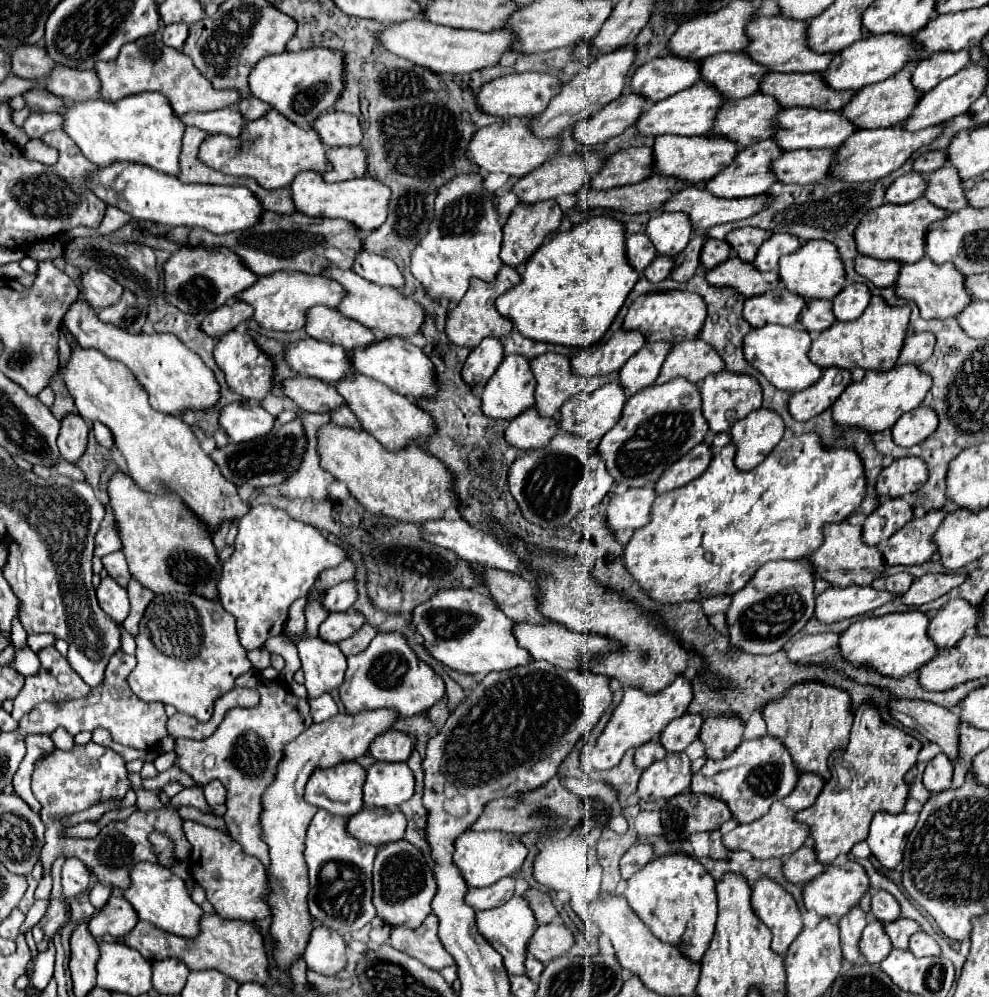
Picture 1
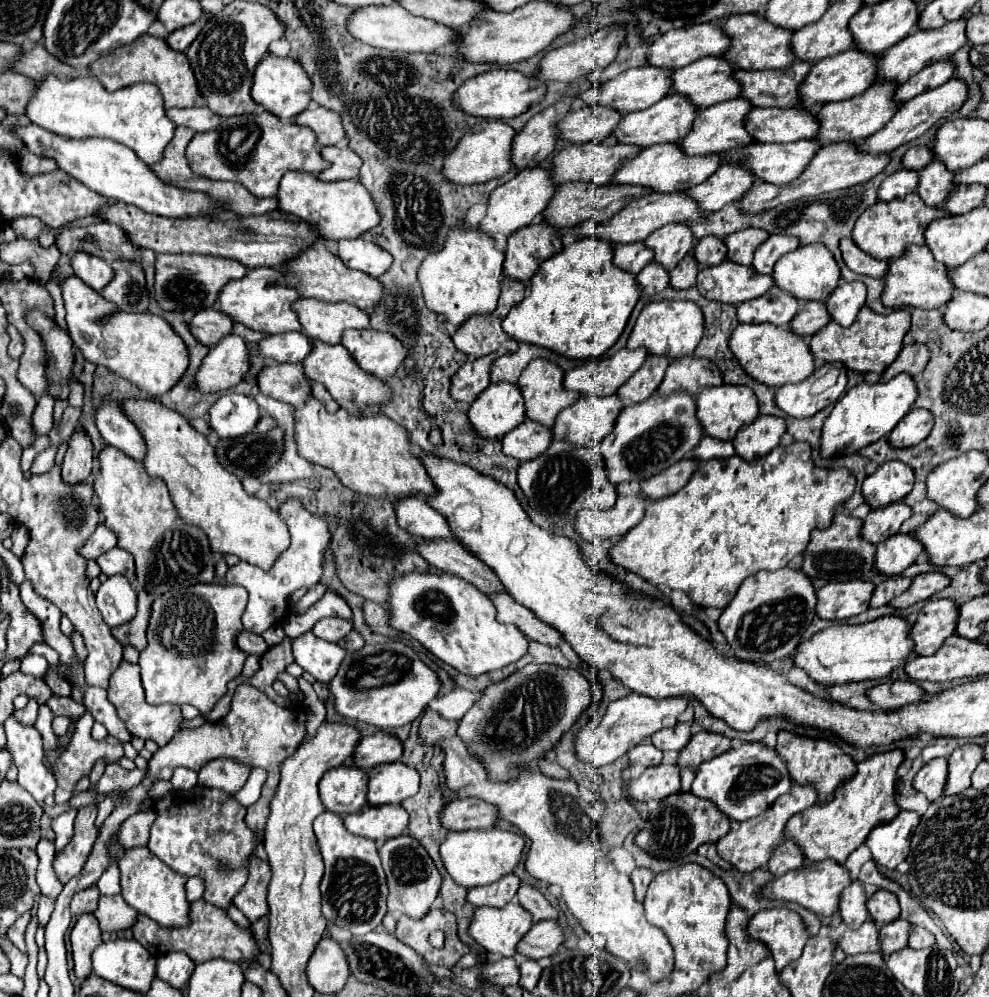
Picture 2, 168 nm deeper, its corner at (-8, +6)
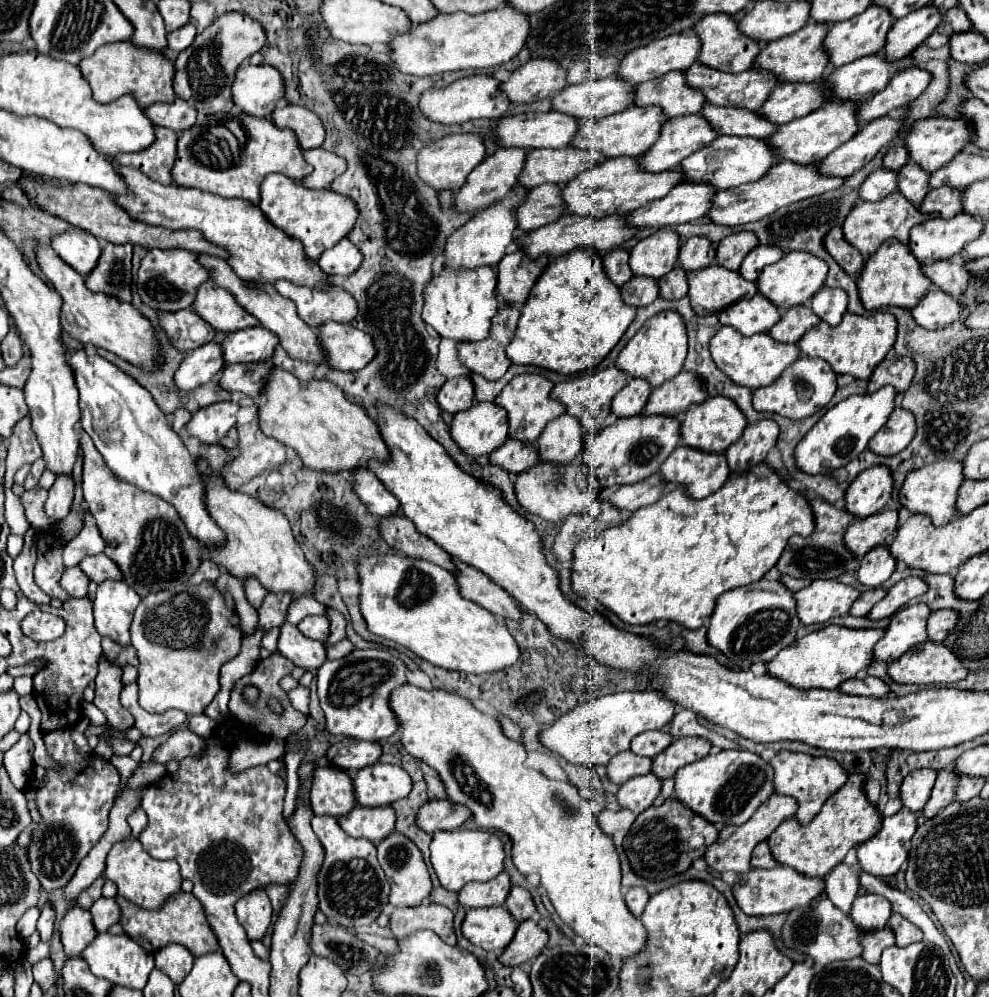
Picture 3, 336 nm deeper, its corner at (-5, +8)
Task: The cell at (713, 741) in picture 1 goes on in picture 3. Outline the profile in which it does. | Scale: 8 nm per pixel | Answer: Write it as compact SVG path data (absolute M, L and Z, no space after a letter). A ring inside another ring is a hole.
M705 738L673 740L665 752L661 752L653 758L651 774L655 774L659 780L673 778L681 766L705 758L709 754L709 750L711 750L711 744Z

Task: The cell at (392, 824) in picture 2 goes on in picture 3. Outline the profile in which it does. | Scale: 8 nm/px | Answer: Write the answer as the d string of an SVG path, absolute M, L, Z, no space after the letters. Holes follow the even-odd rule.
M357 806L339 818L339 826L353 838L365 838L377 844L395 830L395 814L391 806Z

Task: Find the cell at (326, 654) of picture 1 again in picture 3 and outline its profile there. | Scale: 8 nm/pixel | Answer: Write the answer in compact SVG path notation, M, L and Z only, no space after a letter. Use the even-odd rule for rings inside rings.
M289 622L281 626L281 634L277 640L277 652L285 656L287 660L291 660L295 666L301 666L305 670L319 668L327 660L325 646L321 646L321 642L317 640L309 640L297 630L297 626Z

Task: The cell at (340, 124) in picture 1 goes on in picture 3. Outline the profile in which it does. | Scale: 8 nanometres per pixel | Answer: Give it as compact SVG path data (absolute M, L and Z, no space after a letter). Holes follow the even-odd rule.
M287 104L283 108L275 108L271 114L271 122L277 128L289 128L295 132L301 150L319 148L325 138L325 128L321 120L303 106Z

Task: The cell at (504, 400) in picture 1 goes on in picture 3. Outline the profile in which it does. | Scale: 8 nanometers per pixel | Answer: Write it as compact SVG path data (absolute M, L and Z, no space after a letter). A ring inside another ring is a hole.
M475 402L469 410L455 414L449 432L463 454L477 458L497 450L507 440L507 428L505 410L493 402Z

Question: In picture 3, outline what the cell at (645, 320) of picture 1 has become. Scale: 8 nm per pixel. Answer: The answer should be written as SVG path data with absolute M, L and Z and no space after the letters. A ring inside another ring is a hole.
M663 312L645 322L645 326L629 340L629 344L621 350L615 366L623 370L631 378L643 378L651 384L651 388L659 388L663 382L677 376L683 368L687 354L687 332L683 318L677 312Z

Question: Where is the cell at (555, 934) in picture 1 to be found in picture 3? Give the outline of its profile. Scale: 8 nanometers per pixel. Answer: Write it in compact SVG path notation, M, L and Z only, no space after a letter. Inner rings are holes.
M525 920L517 926L515 936L509 942L509 946L503 950L503 954L499 956L499 962L503 966L517 968L517 966L533 960L535 956L539 956L539 952L545 948L545 944L547 944L547 932L543 928L539 928L533 920Z

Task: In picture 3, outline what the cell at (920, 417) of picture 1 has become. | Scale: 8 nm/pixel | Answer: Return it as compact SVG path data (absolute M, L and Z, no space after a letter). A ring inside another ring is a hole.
M897 408L889 416L887 426L883 426L871 440L869 450L879 456L899 454L915 436L915 418L909 410Z

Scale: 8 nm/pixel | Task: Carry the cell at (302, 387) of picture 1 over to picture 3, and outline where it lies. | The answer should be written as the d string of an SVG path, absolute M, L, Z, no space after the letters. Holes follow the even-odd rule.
M257 362L257 364L233 364L221 370L219 386L227 392L243 392L251 398L259 398L261 388L265 384L265 376L273 366L271 362Z

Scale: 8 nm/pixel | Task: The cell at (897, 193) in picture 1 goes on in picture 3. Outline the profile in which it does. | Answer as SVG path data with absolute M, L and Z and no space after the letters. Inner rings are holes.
M879 168L871 172L859 186L861 200L883 200L887 194L897 190L897 174L893 170Z

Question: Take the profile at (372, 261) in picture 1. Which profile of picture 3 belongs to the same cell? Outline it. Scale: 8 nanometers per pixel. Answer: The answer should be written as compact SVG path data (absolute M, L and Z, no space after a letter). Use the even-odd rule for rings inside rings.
M343 238L333 248L325 250L321 254L321 258L317 260L317 264L327 276L345 278L345 276L353 274L361 266L361 260L363 258L361 258L359 248L355 244L351 244L347 238Z

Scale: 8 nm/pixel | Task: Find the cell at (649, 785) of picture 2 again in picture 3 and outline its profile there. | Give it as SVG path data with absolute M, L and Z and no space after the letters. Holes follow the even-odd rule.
M645 774L631 778L625 786L621 786L617 792L617 802L621 808L641 814L653 804L659 792L661 792L661 780L653 778L653 774Z

